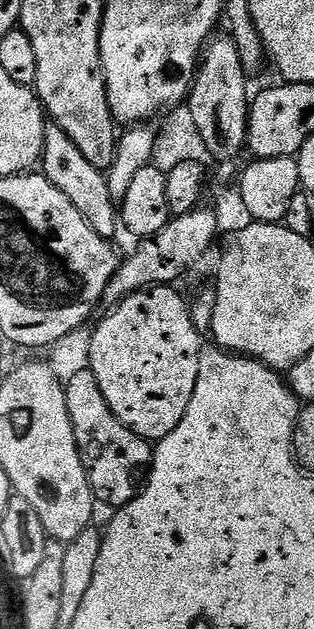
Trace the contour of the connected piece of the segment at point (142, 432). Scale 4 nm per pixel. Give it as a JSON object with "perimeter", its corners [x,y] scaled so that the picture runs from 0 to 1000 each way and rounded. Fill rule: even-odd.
{"perimeter":[[[503,452],[411,467],[369,482],[334,499],[334,507],[293,520],[280,587],[296,590],[303,604],[366,661],[449,696],[497,706],[557,687],[557,674],[583,668],[596,642],[621,623],[621,604],[634,604],[634,566],[646,555],[643,526],[621,521],[615,494],[583,469],[538,452]]]}

